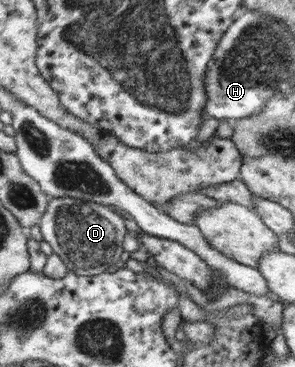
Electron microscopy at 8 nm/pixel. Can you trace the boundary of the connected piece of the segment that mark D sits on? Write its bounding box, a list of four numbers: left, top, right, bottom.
[36,197,126,275]

